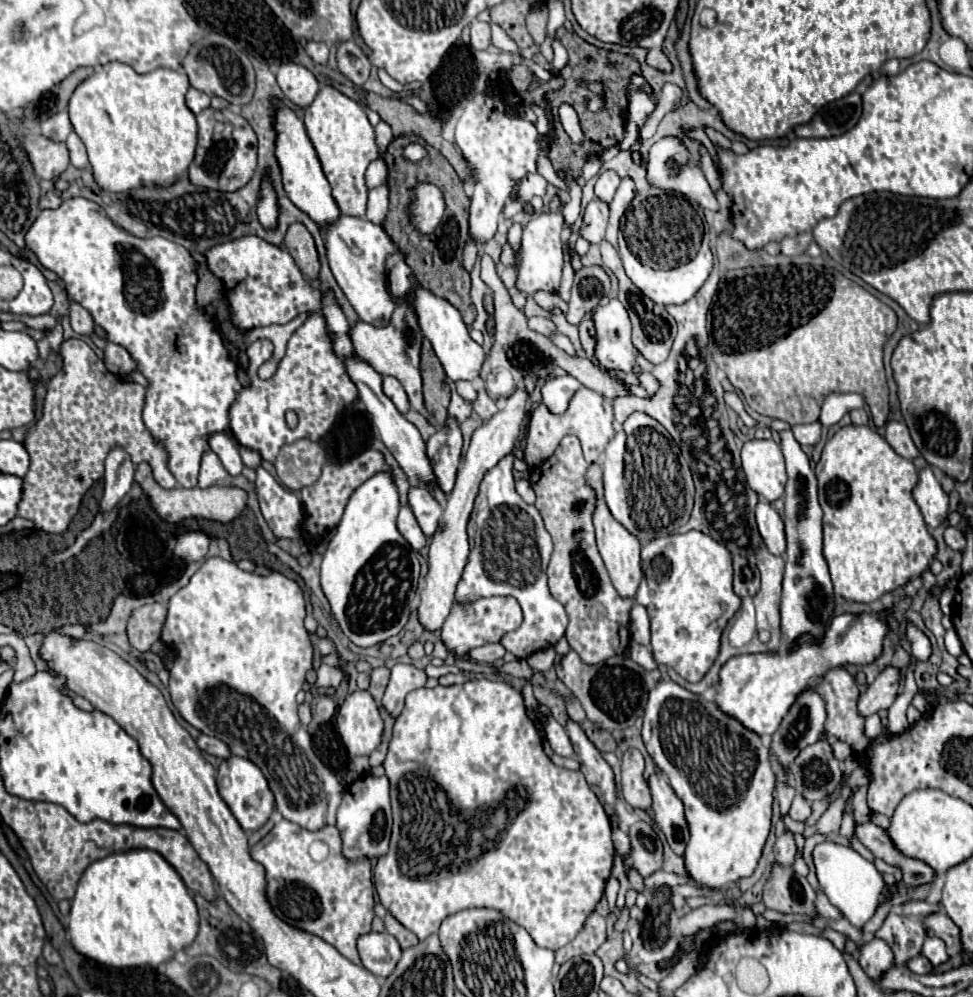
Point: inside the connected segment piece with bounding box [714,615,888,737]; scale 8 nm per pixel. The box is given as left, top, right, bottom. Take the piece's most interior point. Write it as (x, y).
(756, 690)

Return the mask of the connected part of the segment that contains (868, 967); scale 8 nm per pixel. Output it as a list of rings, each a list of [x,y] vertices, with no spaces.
[[[870,939],[858,955],[858,961],[864,969],[864,973],[872,979],[872,981],[880,981],[884,977],[884,973],[888,969],[892,969],[894,965],[894,955],[890,951],[890,947],[886,943],[882,943],[882,939]]]

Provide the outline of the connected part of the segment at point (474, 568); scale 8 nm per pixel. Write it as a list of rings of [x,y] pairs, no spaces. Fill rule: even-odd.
[[[506,455],[506,459],[486,473],[486,479],[480,483],[480,493],[468,523],[470,559],[462,575],[462,583],[458,583],[456,599],[472,601],[490,595],[512,595],[518,599],[524,611],[524,621],[516,631],[506,633],[500,643],[514,657],[528,657],[540,649],[554,647],[564,637],[568,615],[562,603],[558,603],[548,589],[546,567],[552,553],[552,539],[544,529],[538,509],[524,503],[516,493],[512,461],[514,455]]]

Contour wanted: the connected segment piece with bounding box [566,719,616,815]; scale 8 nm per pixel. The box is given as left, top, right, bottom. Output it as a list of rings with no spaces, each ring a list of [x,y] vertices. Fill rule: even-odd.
[[[568,719],[566,733],[572,741],[576,759],[580,763],[580,771],[584,773],[590,789],[598,795],[606,813],[612,815],[614,801],[616,801],[616,785],[614,785],[614,773],[612,773],[610,765],[602,759],[600,751],[594,747],[594,743],[590,743],[590,739],[586,737],[586,733],[582,731],[582,727],[576,721]]]

